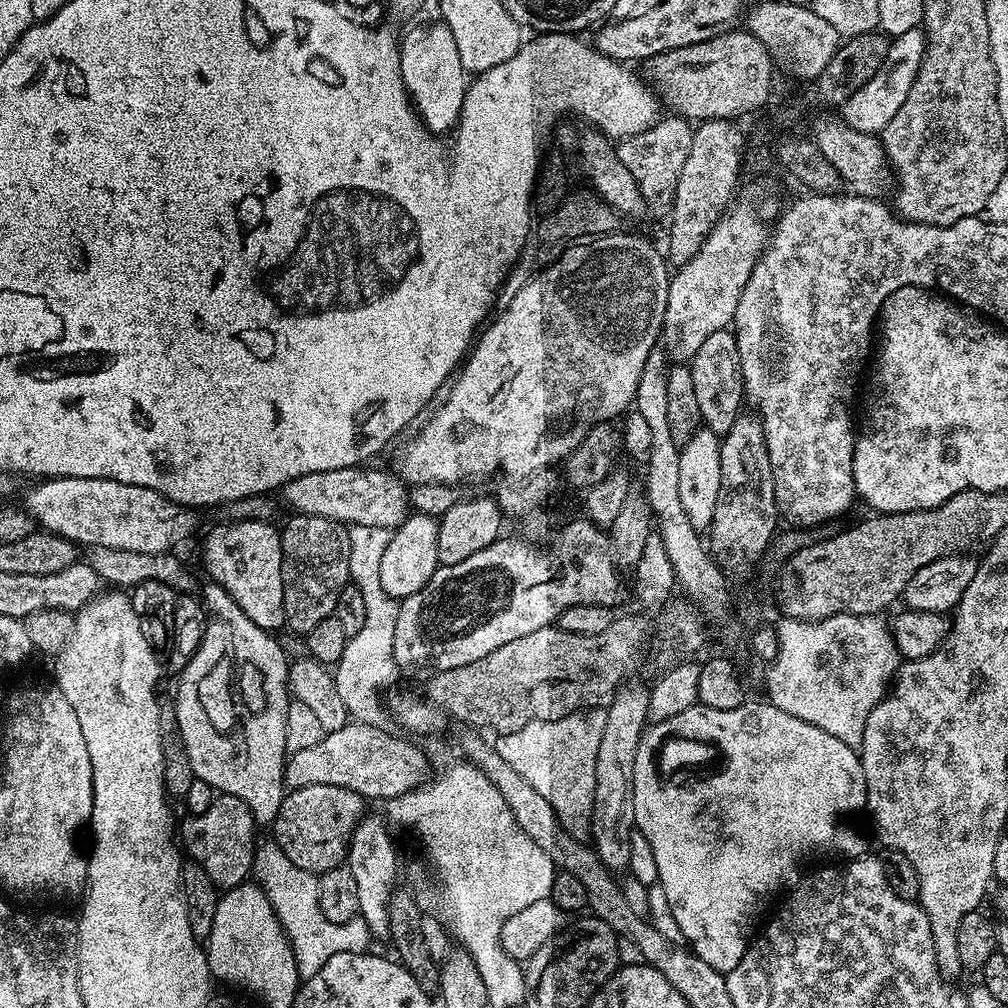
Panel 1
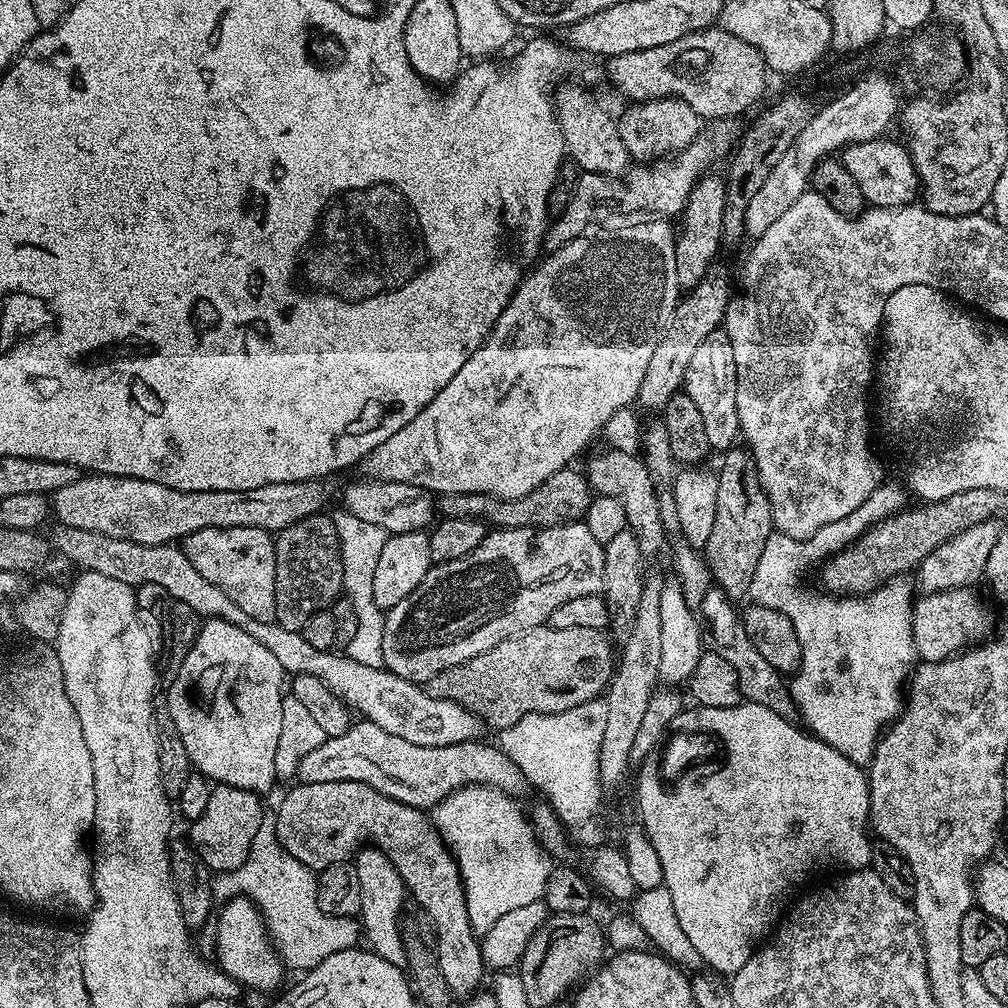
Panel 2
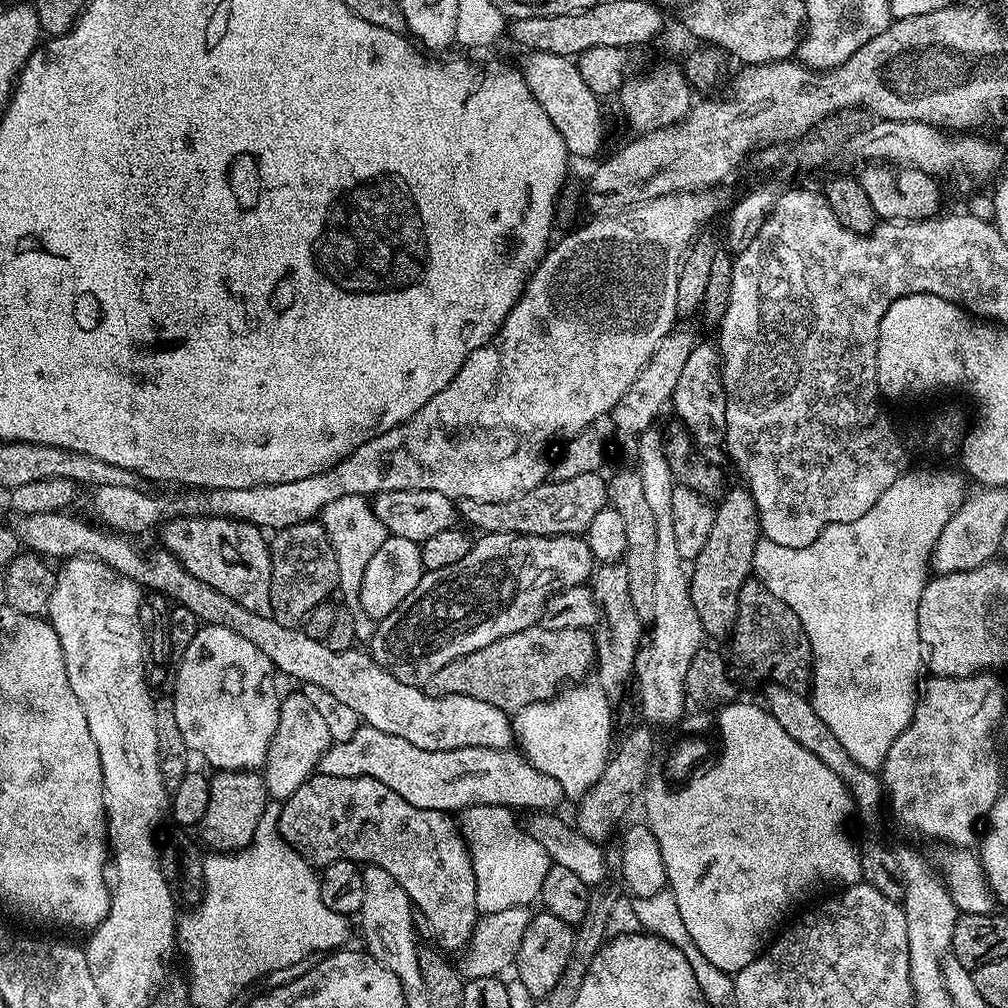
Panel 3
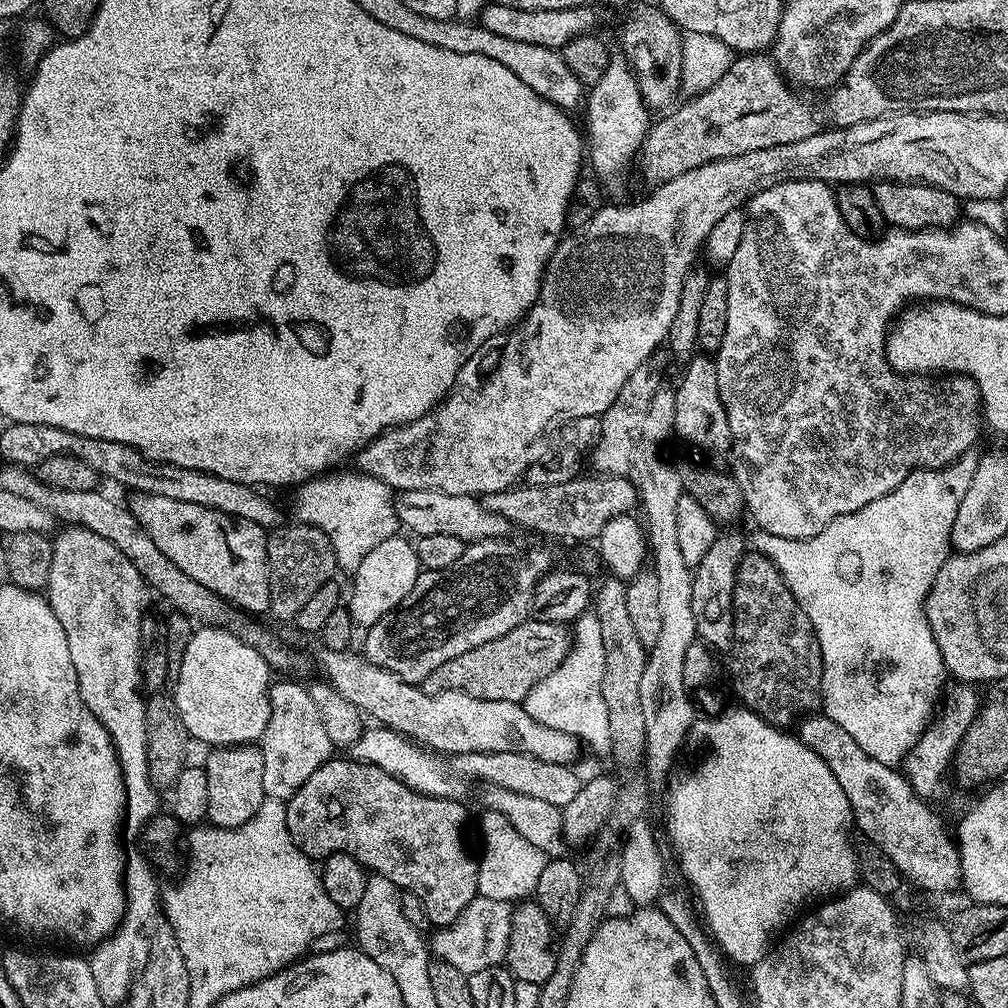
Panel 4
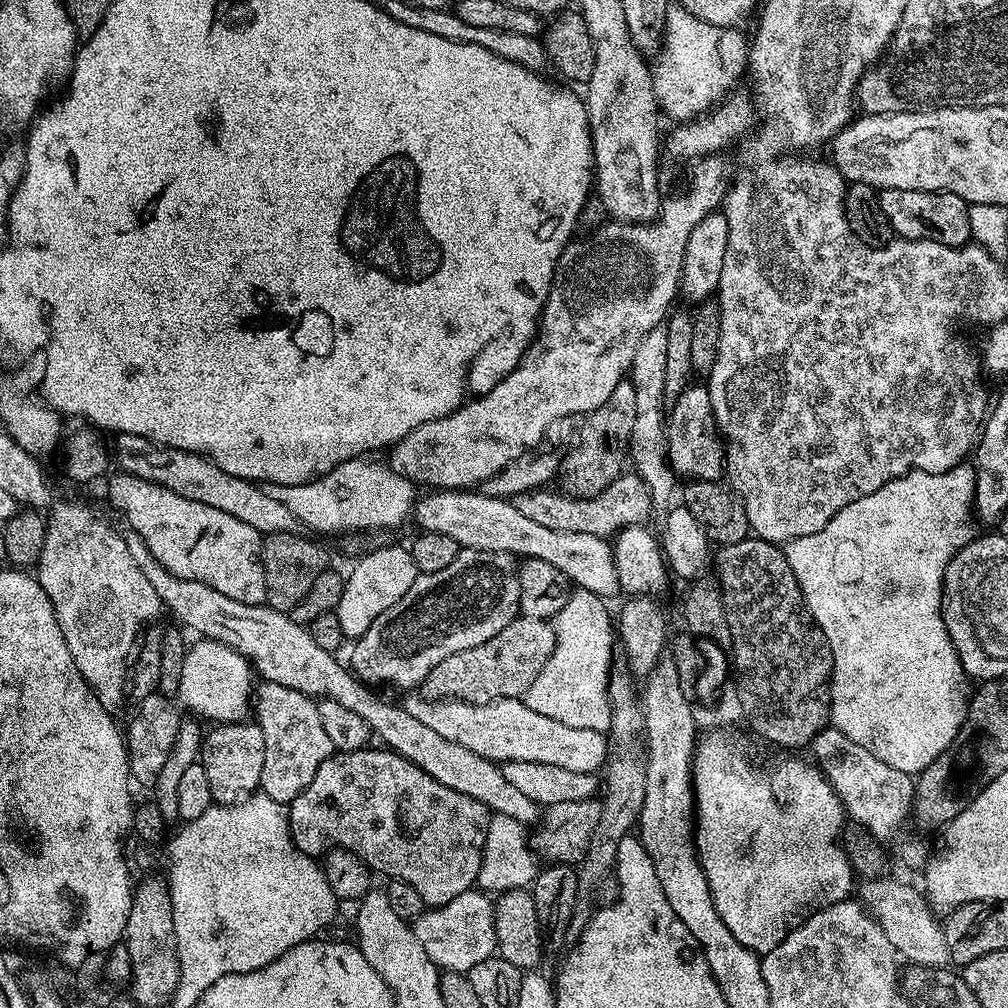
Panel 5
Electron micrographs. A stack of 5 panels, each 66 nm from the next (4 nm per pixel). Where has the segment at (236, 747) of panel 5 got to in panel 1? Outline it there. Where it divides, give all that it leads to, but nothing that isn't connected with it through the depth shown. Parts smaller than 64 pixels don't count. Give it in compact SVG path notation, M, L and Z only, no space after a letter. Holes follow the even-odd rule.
M220 794L213 799L206 814L192 816L185 824L179 825L178 840L183 851L187 855L189 852L194 863L209 875L210 882L216 885L217 889L227 890L237 888L249 879L258 843L256 831L258 825L252 817L250 806L246 806L242 798Z

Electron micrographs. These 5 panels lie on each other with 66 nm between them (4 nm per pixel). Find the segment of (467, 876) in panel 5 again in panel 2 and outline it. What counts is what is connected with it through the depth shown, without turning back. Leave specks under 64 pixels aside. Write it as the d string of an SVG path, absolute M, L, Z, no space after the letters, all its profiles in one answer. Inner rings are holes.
M310 782L297 783L295 787L281 798L280 809L274 812L280 845L313 870L349 863L368 845L382 850L404 879L407 895L424 907L436 931L434 951L438 967L453 997L467 998L477 991L486 973L481 941L470 922L464 879L431 815L398 802L364 782Z

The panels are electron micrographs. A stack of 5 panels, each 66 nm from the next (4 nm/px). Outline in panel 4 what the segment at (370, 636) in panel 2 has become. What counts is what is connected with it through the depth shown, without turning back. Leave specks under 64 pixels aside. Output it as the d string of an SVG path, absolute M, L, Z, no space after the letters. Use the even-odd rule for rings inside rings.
M359 470L351 471L338 476L328 474L301 487L297 491L301 492L296 496L295 516L299 523L313 524L315 528L323 530L326 538L330 538L330 546L334 546L337 569L347 574L355 574L358 566L362 566L362 558L366 558L366 554L370 554L378 542L386 542L386 538L398 532L395 511L368 512L369 477Z

